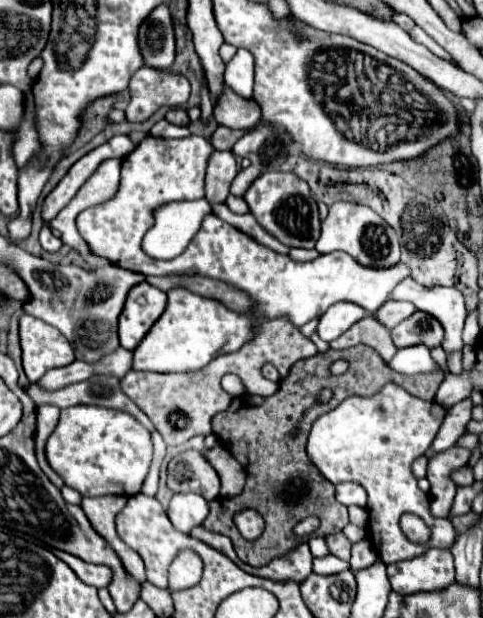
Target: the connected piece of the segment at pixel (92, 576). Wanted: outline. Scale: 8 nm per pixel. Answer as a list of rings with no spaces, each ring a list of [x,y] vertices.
[[[59,552],[57,554],[63,562],[67,562],[71,566],[71,570],[89,586],[95,586],[95,588],[105,588],[111,584],[111,568],[107,566],[99,566],[99,564],[89,564],[73,554],[67,554],[67,552]]]

